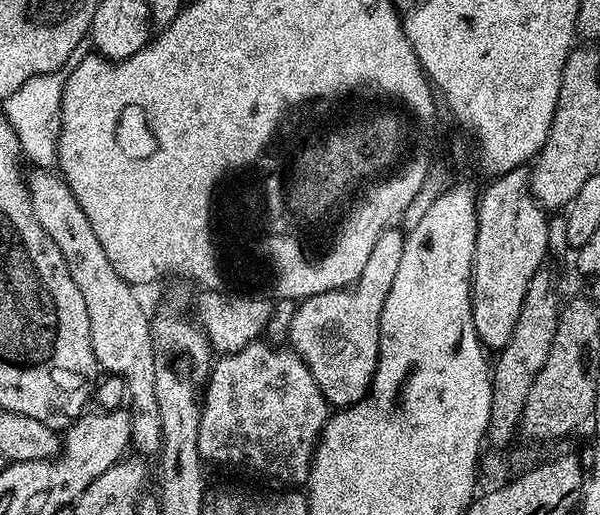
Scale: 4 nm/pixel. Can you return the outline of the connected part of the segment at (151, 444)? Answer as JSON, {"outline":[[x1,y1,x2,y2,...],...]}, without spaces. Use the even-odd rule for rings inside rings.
{"outline":[[37,168,32,172,34,174,30,173,27,178,29,199,35,208,39,224,43,224,43,232,47,232,47,236,55,240,59,252,63,252,67,272,71,272,71,280,75,280,75,288,79,288,83,296,83,304,87,304,87,320,91,320,91,348,95,352,98,367,106,375,121,377,125,382,128,401,133,401,132,449,145,456,156,455,161,449,161,425,159,404,155,400,155,350,150,315,145,315,145,310,137,299,138,291,127,280,123,280,119,272,115,272,115,268,111,268,111,260,107,260,107,252,103,252,103,244,99,244,99,236,95,236,95,228,91,228,91,220,87,220,87,212,83,212,79,200,73,195,73,189,65,183,64,177,56,173,53,175,54,171,49,168]]}

